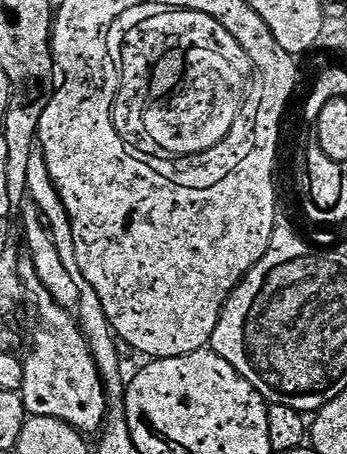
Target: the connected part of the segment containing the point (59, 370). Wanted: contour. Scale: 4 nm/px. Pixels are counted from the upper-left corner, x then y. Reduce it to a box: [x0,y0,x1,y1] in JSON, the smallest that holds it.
[17,257,107,437]

